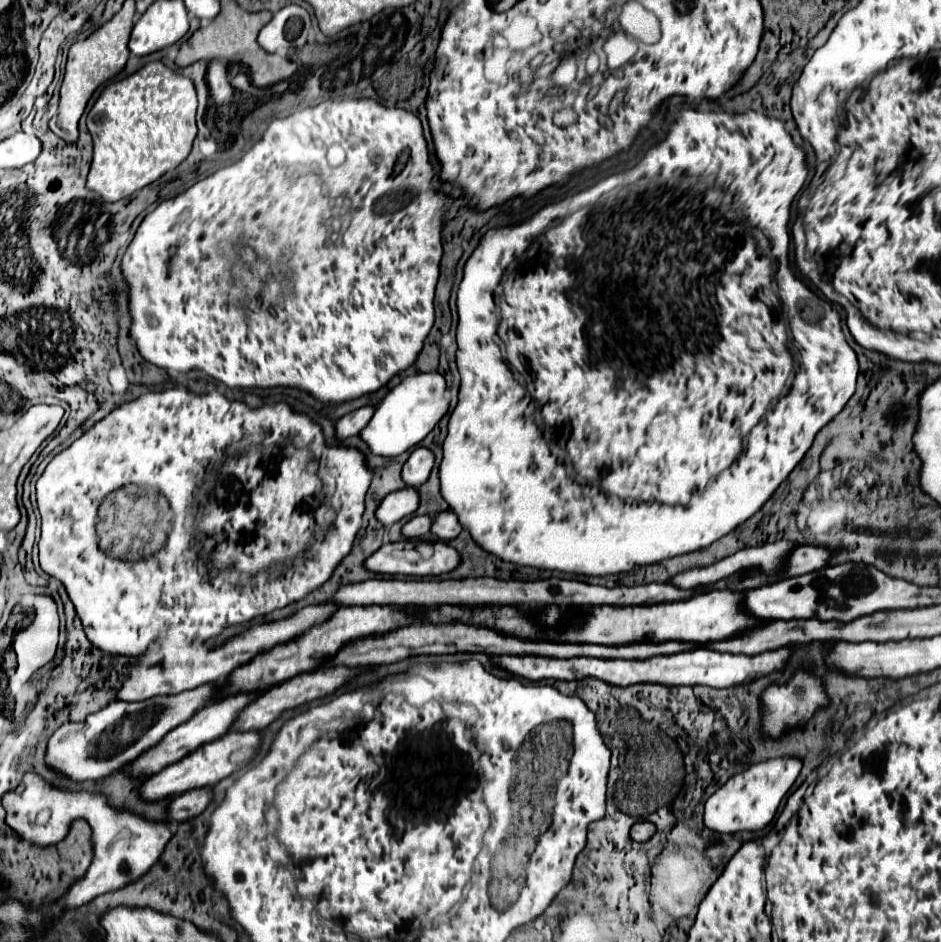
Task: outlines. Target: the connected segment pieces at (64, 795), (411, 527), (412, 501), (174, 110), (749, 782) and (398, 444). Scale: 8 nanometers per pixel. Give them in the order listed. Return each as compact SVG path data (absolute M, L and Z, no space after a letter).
M26 772L22 782L24 792L6 792L2 804L6 810L6 824L26 840L36 840L36 844L56 844L68 834L68 828L76 818L84 818L92 826L92 844L96 848L94 860L86 876L68 890L68 904L80 906L104 892L132 884L156 864L164 846L172 838L172 820L150 822L130 810L114 808L108 804L104 792L60 790L44 782L44 778L36 772Z
M414 516L402 530L402 534L406 538L420 538L424 534L430 532L430 526L432 526L432 516Z
M410 486L404 490L396 490L382 500L382 504L378 508L378 520L388 528L390 524L402 520L404 516L416 512L418 506L420 506L418 488Z
M150 62L136 74L108 84L88 114L88 130L94 138L94 158L86 178L86 186L106 202L128 198L136 190L152 184L168 170L174 170L192 150L196 138L196 90L190 78L176 74L162 62Z
M784 756L752 764L744 772L734 774L706 800L706 812L704 812L706 826L724 834L734 834L742 830L762 830L774 820L782 798L798 778L800 770L802 770L802 758Z
M422 372L406 376L376 408L368 426L360 432L362 440L370 446L374 454L380 456L400 456L402 452L420 444L434 426L444 418L450 408L450 402L444 398L446 380L440 372Z

